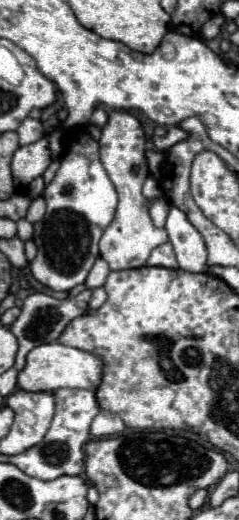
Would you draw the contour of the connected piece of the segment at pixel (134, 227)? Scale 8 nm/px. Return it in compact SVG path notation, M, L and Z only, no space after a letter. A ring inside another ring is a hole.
M112 111L100 137L100 161L108 171L108 177L112 179L120 199L114 221L100 239L100 257L108 261L112 271L144 267L152 249L168 241L166 229L158 229L152 225L152 219L148 215L148 199L142 195L142 183L148 177L144 149L146 139L140 121L128 111Z

